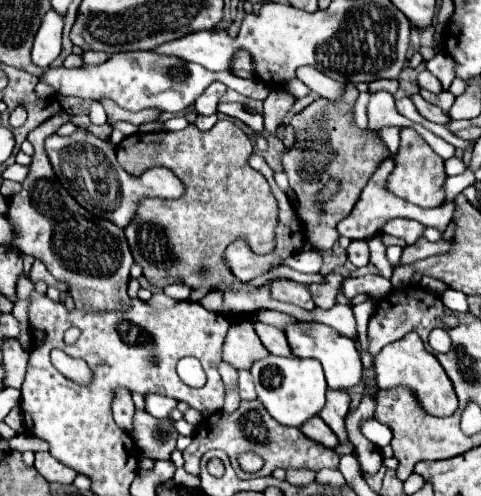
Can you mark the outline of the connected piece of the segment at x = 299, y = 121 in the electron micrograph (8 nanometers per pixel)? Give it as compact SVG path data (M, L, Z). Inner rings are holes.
M347 84L347 92L339 102L329 102L325 98L319 98L317 102L309 104L303 112L295 114L291 126L295 128L297 142L295 148L283 154L283 170L289 176L289 186L295 190L299 200L297 216L305 224L307 240L315 250L321 252L331 250L333 244L339 240L339 232L335 230L337 222L353 210L361 190L365 188L365 184L369 182L371 174L377 168L377 160L389 156L389 148L379 138L379 132L369 128L361 130L355 124L355 116L353 116L355 100L357 100L357 88L353 84ZM331 176L339 178L341 192L323 204L327 214L319 216L315 196Z

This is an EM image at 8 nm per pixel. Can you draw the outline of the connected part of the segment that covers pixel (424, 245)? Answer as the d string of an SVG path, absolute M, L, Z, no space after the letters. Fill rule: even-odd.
M419 238L415 244L411 244L403 250L399 264L413 264L417 260L423 260L423 258L429 258L435 254L445 254L445 252L449 252L449 248L453 248L453 240L429 242L427 238Z

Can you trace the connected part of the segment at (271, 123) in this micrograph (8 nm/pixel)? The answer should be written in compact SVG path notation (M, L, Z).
M271 90L263 102L263 106L265 106L265 110L263 110L265 130L275 132L281 126L285 114L293 108L293 104L295 104L295 98L287 90Z

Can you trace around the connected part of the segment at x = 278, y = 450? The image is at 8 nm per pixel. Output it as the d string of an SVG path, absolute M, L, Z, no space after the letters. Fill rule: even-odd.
M243 400L241 406L231 412L215 412L207 418L201 420L201 424L197 424L195 434L193 434L193 442L189 444L189 448L183 450L183 458L185 464L183 468L195 476L200 474L200 460L203 452L211 450L211 448L221 448L227 452L227 456L231 458L231 466L237 472L237 476L241 480L249 480L253 476L271 476L271 472L275 468L307 468L307 470L321 470L321 468L331 468L337 470L339 468L339 456L335 454L335 450L329 450L313 440L309 440L305 434L301 434L299 428L289 428L289 426L281 426L275 418L269 416L269 412L265 410L265 406L259 400ZM243 452L255 452L257 456L261 456L265 460L263 468L255 474L247 474L241 470L237 458Z

